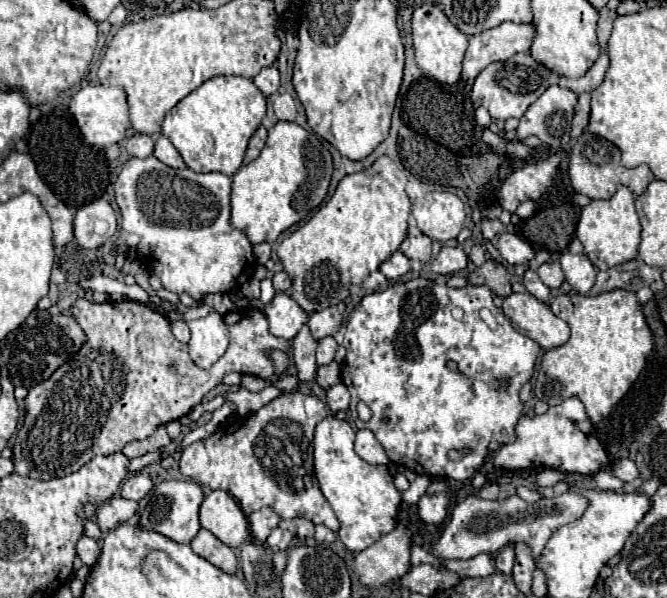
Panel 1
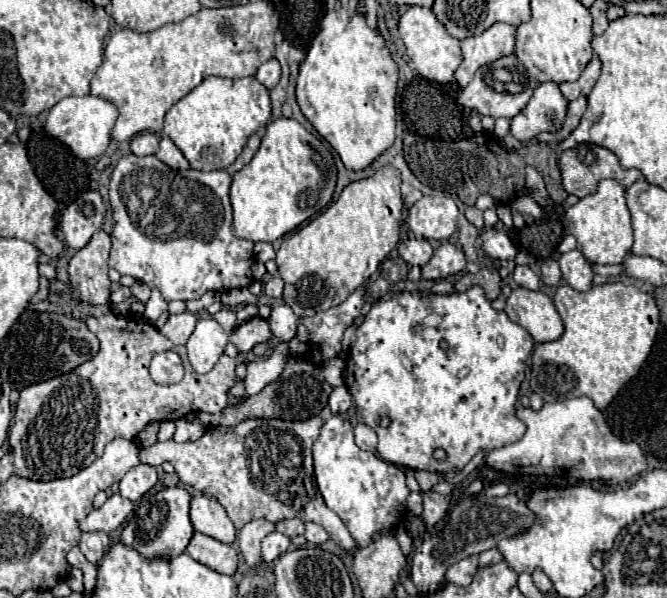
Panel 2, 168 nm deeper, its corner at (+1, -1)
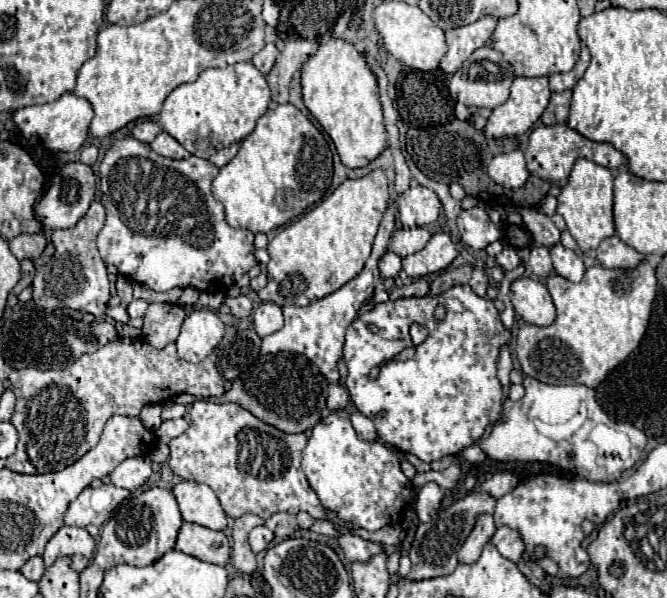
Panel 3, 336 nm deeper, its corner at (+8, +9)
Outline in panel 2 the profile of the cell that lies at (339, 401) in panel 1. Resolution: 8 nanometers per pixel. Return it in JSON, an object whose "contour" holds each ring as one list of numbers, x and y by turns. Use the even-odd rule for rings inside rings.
{"contour":[[338,386,338,388,334,388,332,390,332,394,330,394,330,410,332,410,332,414,340,414,340,416,344,416,346,412,348,412,348,408,352,406,352,396,350,396,350,392,348,392,348,388,346,386]]}

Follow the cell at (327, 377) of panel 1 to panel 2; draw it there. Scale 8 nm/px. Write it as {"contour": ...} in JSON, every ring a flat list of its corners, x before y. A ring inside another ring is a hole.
{"contour":[[292,358,286,364,284,372,274,382,264,386,258,394,246,398,240,406,226,406,222,412,214,414,216,422,212,426,218,426,218,424,234,426,236,422,242,422,248,418,280,418,280,420,302,422,312,416,324,416,324,414,328,414,330,392,332,392,332,386,324,380,324,374,318,366]]}

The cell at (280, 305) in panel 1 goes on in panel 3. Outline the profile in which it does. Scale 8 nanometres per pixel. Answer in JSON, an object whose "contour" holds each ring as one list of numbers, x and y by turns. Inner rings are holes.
{"contour":[[261,302,253,314,253,322,255,322,255,330,261,338,277,332,283,326,281,306,277,306,273,302]]}

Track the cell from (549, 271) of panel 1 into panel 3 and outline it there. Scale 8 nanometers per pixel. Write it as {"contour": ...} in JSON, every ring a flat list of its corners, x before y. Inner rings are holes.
{"contour":[[533,246,531,248,531,256,529,256,529,268,535,276,539,278,545,278,551,274,553,270,553,264,551,264,551,256,549,256,549,248,543,248,543,246]]}

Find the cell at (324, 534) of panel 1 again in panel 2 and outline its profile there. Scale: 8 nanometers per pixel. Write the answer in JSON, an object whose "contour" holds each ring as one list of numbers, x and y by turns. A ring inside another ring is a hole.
{"contour":[[314,522,306,524,306,534,304,536,306,536,306,540,310,544,322,544,322,542,326,542,330,538,328,532,320,524,314,524]]}

